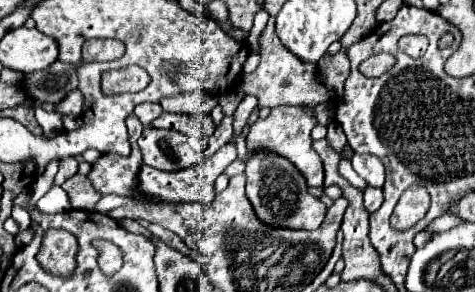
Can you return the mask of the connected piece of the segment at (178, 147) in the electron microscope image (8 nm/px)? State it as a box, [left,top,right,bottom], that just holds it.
[138,128,200,172]

